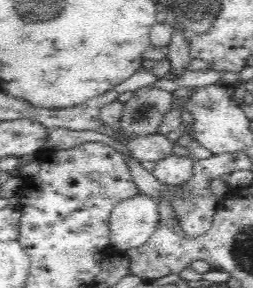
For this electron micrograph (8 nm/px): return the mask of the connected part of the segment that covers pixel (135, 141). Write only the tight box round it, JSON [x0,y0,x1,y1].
[124,133,176,162]

